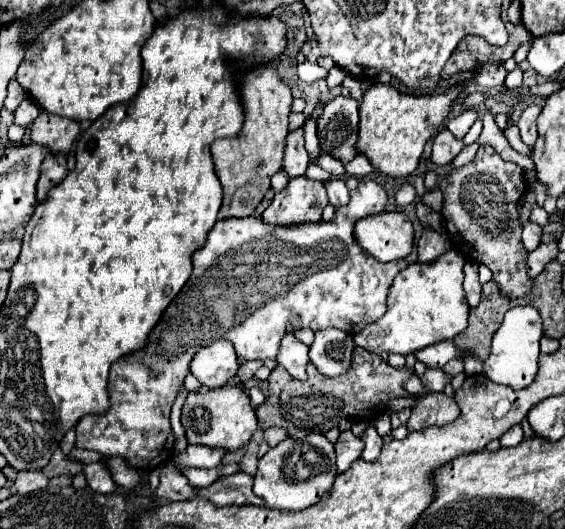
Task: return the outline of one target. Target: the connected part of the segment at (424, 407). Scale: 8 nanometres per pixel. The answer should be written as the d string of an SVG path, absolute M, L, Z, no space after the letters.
M429 392L415 402L407 428L421 430L431 424L445 426L453 422L457 416L459 416L459 406L455 404L453 398L449 398L443 392Z

